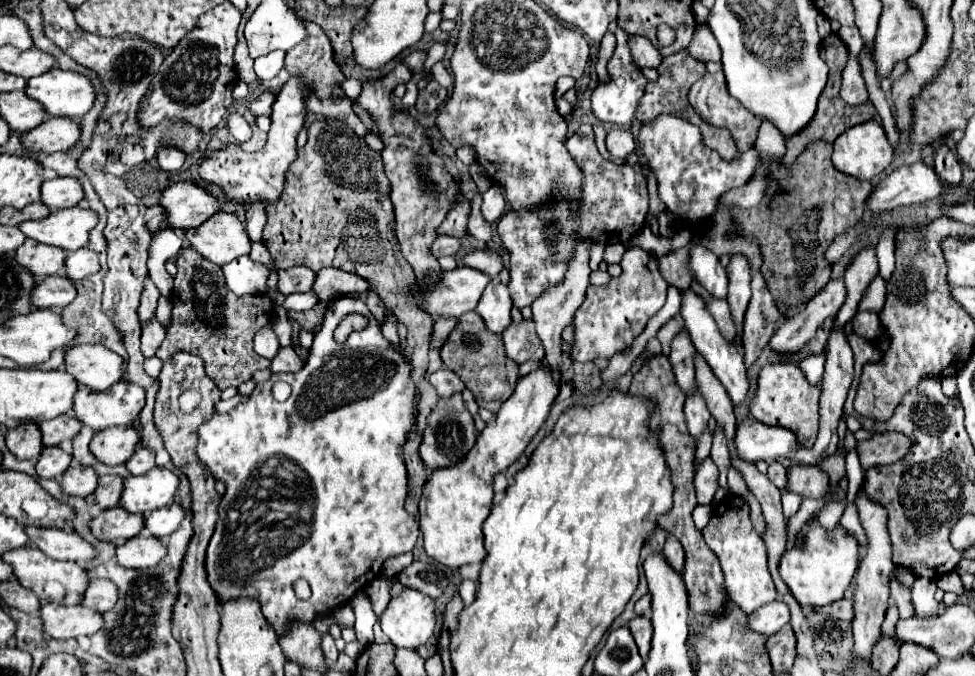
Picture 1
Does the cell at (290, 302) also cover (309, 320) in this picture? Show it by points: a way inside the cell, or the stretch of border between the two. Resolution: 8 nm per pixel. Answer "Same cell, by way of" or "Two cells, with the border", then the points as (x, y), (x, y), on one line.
Two cells, with the border (288, 311), (312, 310), (320, 301)

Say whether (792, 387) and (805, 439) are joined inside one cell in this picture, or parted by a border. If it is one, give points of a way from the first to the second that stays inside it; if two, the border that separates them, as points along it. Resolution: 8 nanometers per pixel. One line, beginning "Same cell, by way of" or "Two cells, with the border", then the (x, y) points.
Same cell, by way of (797, 413)

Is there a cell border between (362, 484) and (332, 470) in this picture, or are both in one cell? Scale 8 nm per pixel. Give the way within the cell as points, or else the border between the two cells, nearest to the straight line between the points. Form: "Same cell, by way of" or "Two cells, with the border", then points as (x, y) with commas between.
Same cell, by way of (345, 484)

